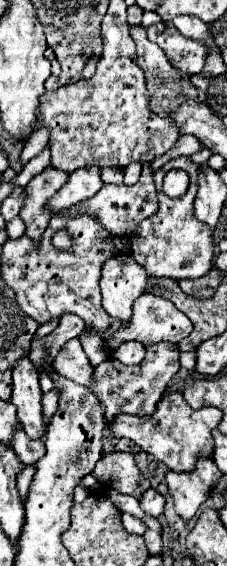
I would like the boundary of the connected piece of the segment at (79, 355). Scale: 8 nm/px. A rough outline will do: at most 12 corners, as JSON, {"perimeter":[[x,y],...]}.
{"perimeter":[[79,338],[69,340],[53,370],[81,386],[91,386],[93,366]]}

